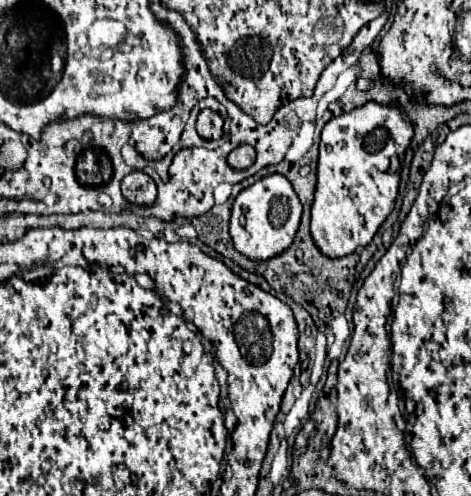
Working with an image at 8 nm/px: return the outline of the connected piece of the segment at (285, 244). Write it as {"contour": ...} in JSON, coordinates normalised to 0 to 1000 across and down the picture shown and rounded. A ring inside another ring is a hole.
{"contour":[[[569,351],[544,363],[535,375],[505,387],[493,407],[493,435],[488,435],[488,476],[497,484],[497,500],[535,524],[569,524],[599,504],[616,500],[624,472],[633,464],[641,435],[641,411],[599,351]],[[573,419],[577,419],[577,448],[573,448]]]}

